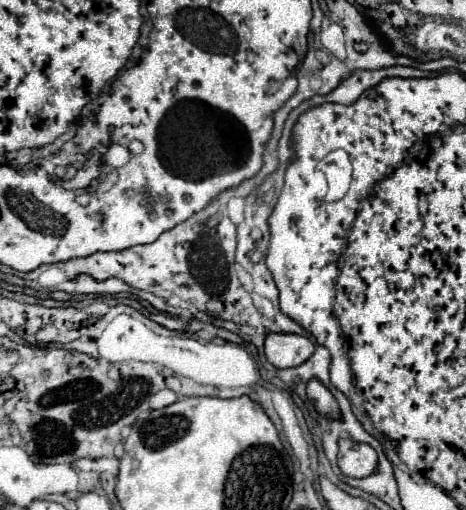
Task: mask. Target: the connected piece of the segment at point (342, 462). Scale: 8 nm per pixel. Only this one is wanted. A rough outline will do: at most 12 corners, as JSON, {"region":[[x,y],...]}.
{"region":[[340,438],[338,466],[344,476],[364,478],[376,470],[376,450]]}

